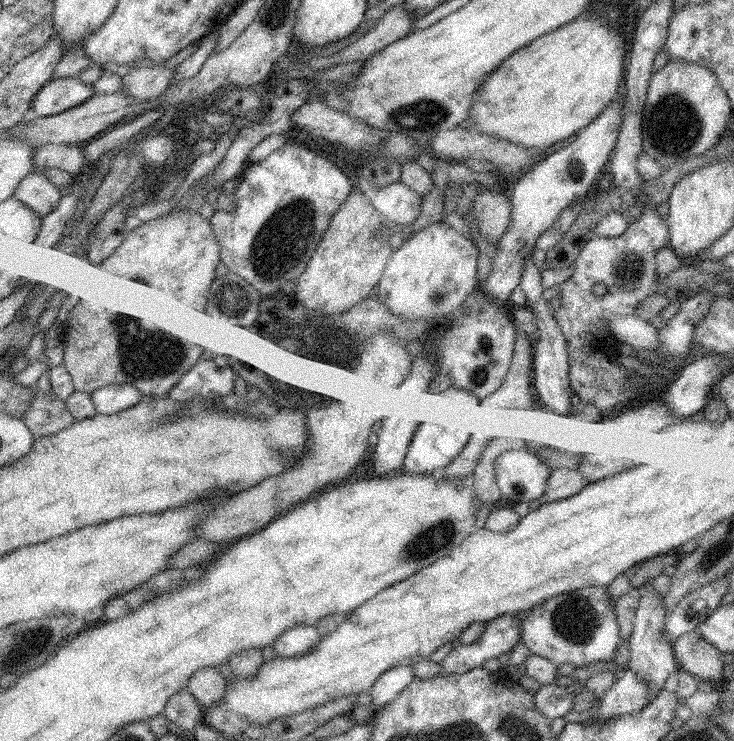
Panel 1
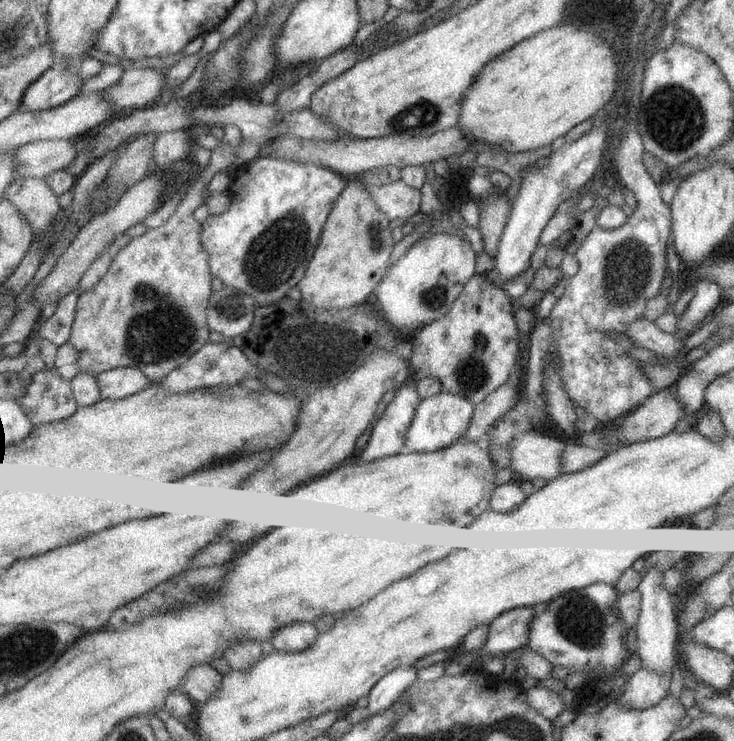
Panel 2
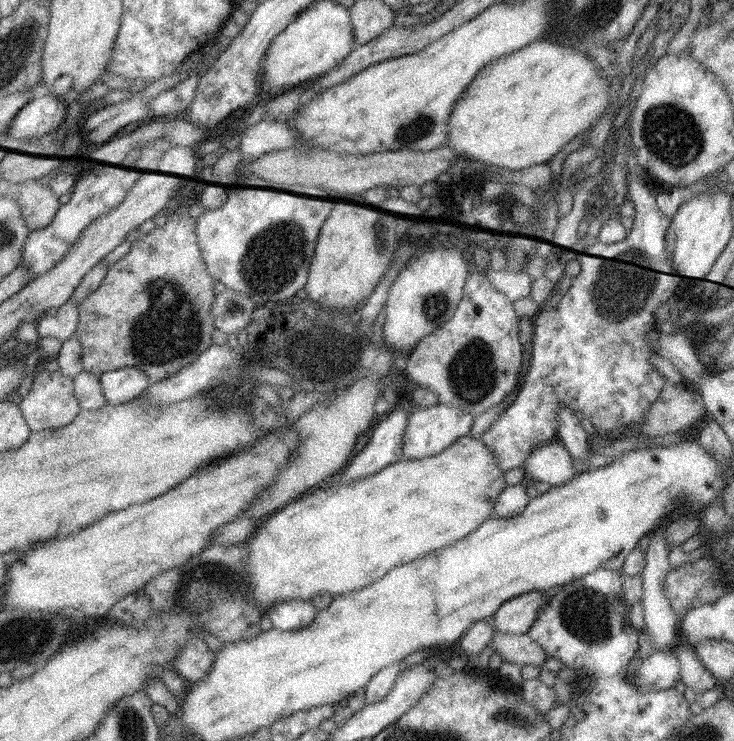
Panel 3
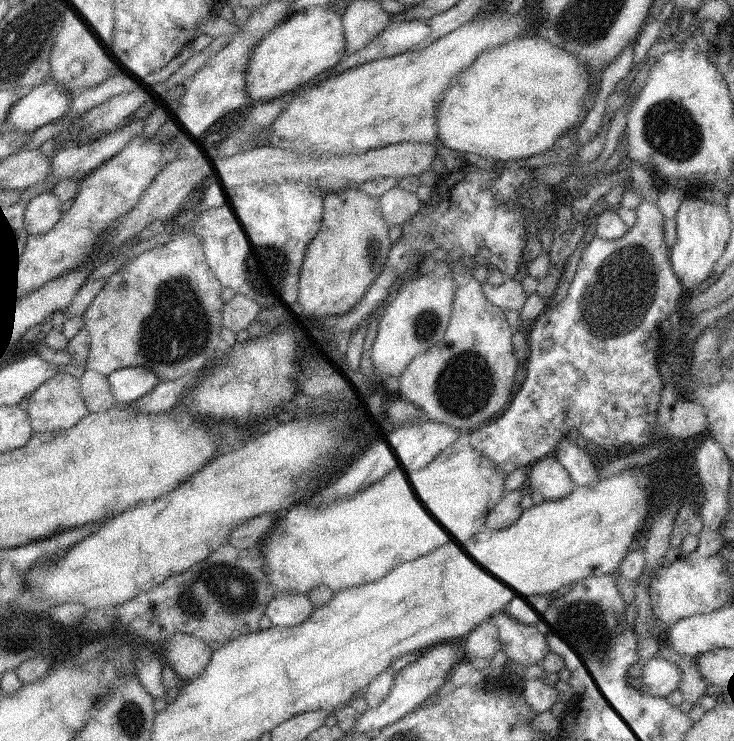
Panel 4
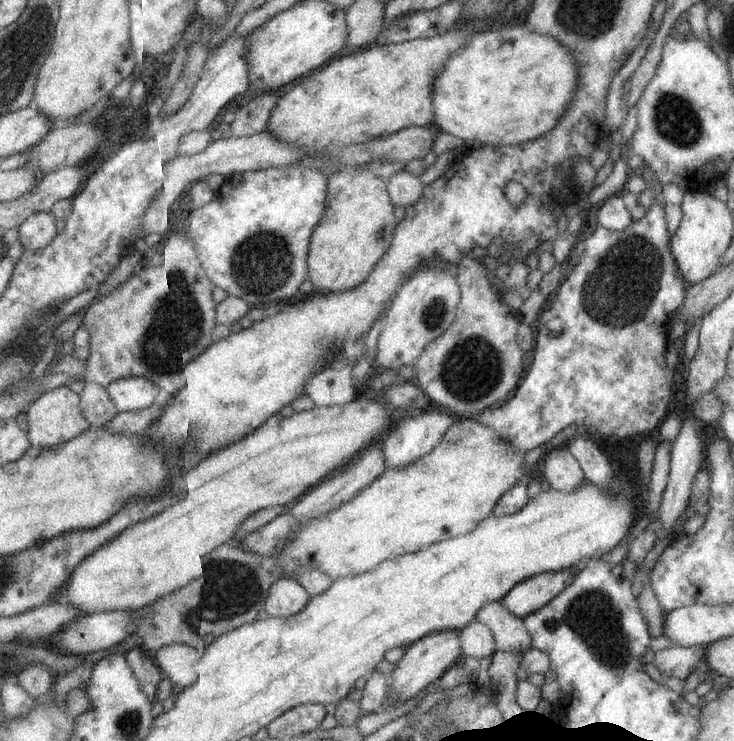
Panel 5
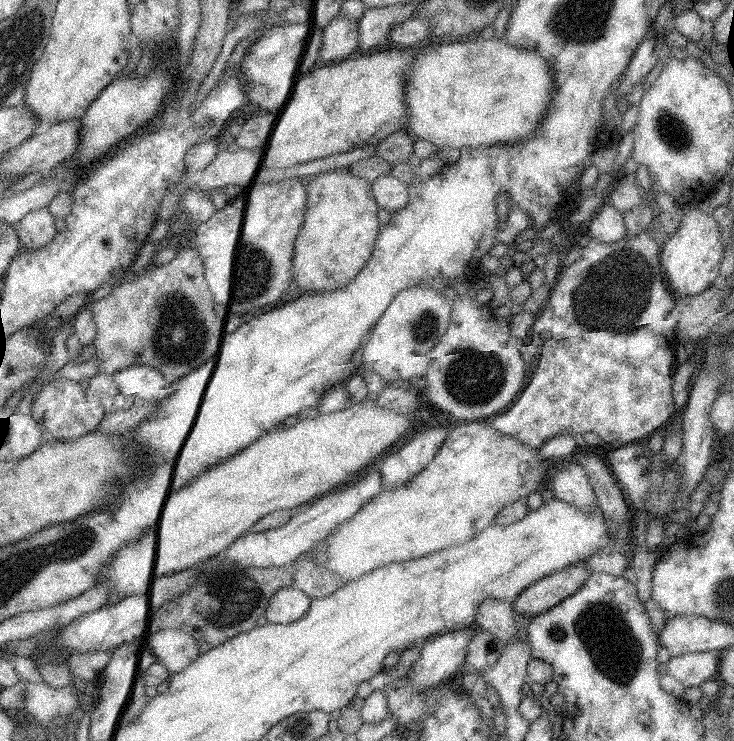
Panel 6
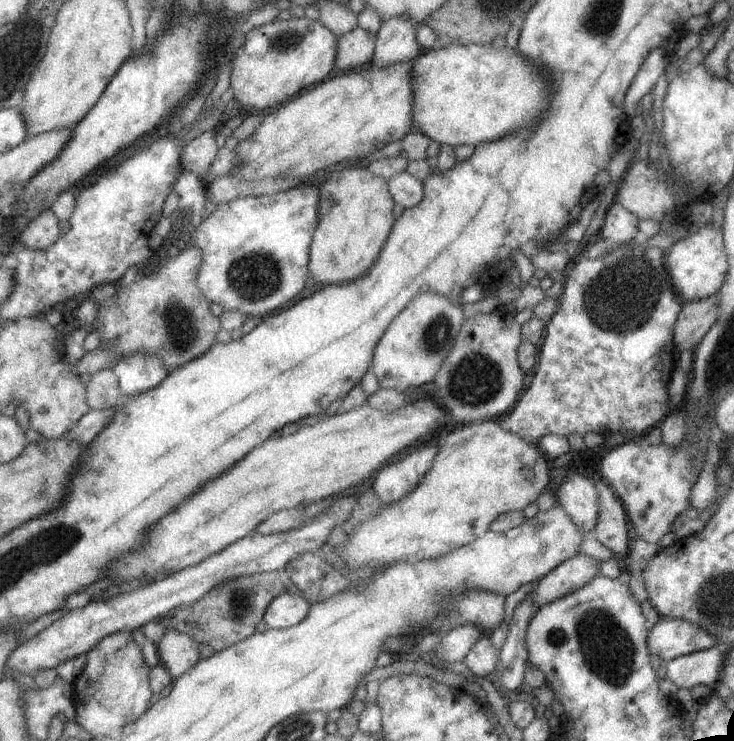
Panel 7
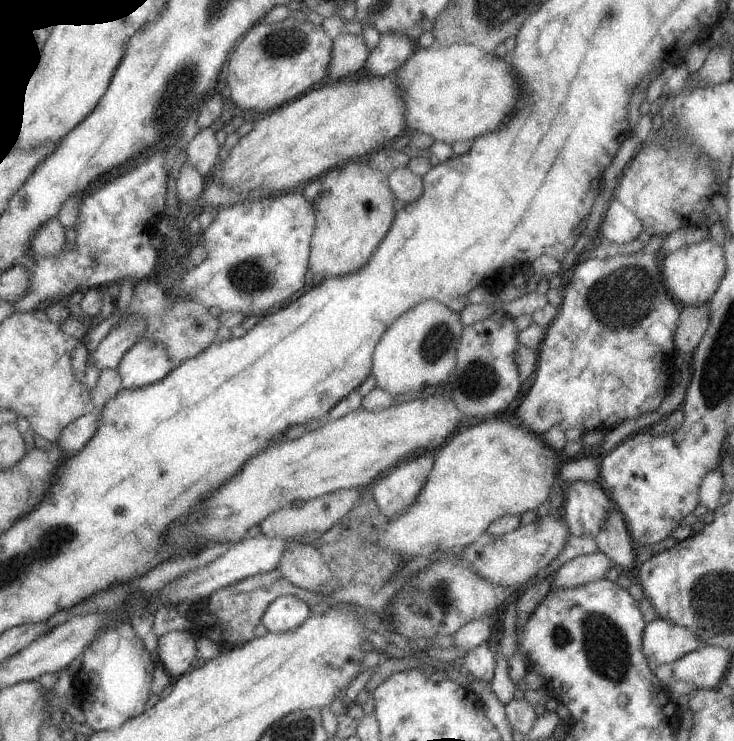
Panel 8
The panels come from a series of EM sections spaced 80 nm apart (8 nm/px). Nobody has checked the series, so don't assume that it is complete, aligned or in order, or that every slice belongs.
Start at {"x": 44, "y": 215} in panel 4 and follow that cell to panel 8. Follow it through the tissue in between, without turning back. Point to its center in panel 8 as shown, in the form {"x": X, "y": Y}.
{"x": 50, "y": 240}

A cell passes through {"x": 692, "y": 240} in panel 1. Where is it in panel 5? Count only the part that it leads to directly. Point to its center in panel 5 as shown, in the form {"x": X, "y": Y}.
{"x": 706, "y": 230}

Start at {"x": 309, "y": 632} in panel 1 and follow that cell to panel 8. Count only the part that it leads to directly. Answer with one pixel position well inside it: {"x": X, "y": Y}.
{"x": 286, "y": 614}

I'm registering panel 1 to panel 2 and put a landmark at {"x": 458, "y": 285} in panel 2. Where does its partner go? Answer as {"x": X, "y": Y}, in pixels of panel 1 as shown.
{"x": 461, "y": 288}

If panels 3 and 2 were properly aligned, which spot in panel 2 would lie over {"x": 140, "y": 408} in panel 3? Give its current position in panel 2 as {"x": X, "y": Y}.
{"x": 140, "y": 404}

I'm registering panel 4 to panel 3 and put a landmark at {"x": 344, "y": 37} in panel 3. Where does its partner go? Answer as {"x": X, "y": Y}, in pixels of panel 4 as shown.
{"x": 339, "y": 36}

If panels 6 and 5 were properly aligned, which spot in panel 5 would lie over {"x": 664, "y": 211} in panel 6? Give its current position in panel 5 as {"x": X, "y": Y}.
{"x": 672, "y": 201}

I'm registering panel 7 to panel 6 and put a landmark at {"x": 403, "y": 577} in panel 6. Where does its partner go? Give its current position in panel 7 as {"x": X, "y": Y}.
{"x": 401, "y": 579}

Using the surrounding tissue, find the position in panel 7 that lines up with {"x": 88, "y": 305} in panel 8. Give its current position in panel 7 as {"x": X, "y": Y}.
{"x": 88, "y": 305}

